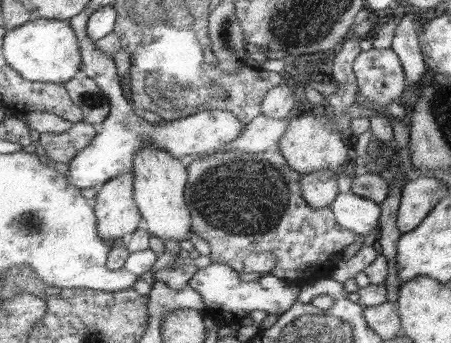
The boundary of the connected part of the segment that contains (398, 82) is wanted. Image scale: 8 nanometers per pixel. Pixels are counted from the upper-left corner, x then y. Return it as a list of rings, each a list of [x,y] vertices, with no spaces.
[[[392,49],[361,51],[353,63],[358,84],[354,102],[387,106],[397,102],[407,88],[407,76],[400,56]]]

